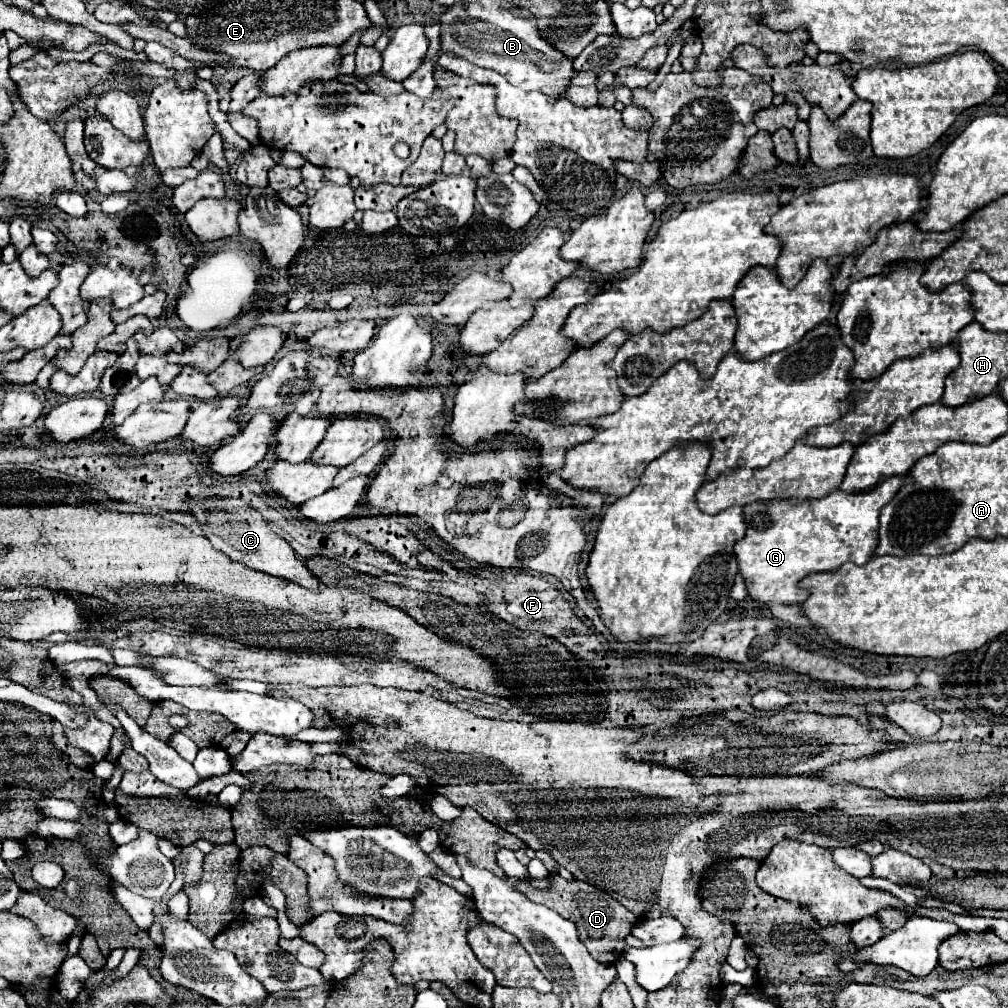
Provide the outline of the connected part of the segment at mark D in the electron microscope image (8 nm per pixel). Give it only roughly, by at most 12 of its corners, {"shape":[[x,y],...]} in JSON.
{"shape":[[561,875],[517,891],[577,925],[599,963],[623,955],[635,915],[611,895]]}

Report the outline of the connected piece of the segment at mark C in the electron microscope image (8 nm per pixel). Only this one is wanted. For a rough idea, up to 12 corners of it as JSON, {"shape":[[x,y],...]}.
{"shape":[[241,499],[191,509],[231,561],[319,589],[303,559]]}

